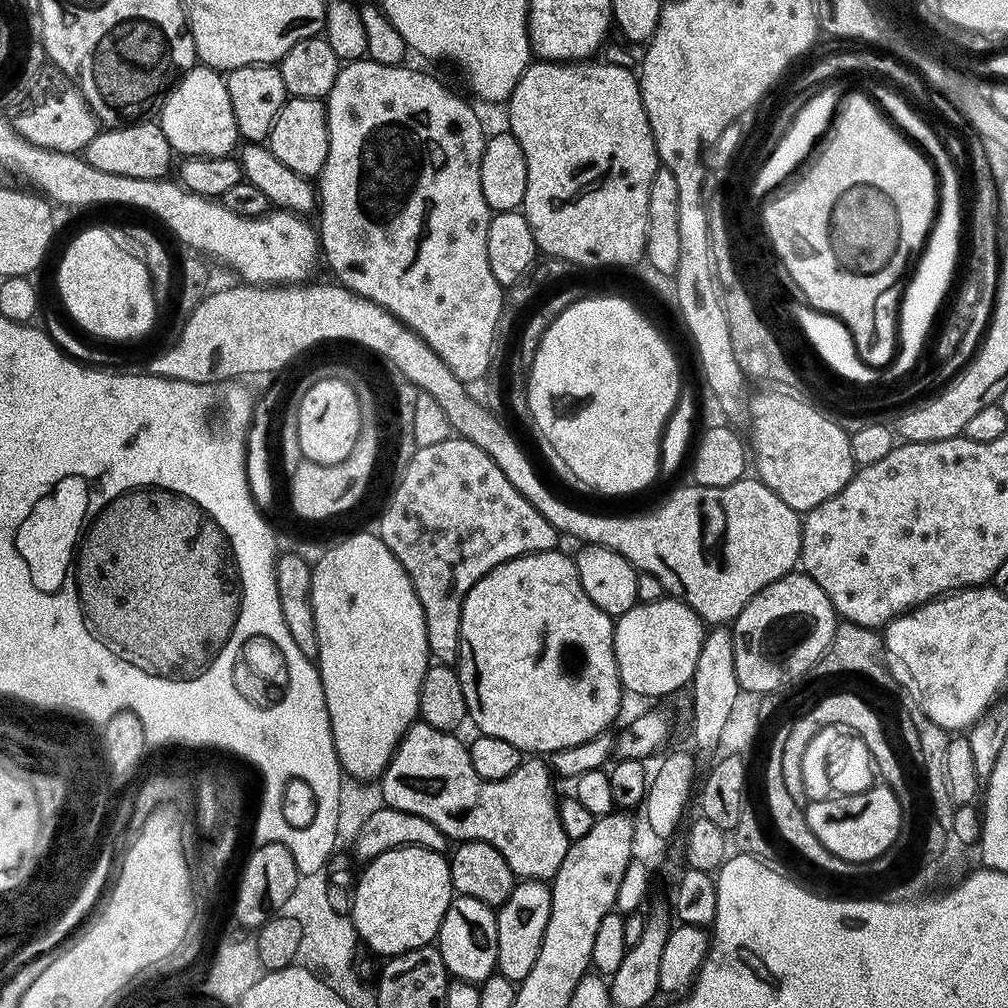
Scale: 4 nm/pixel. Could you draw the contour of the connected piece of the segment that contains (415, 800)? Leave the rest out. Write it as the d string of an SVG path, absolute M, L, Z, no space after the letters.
M423 722L411 724L378 781L383 803L406 814L420 815L436 826L449 841L481 840L494 846L494 850L506 858L506 866L510 866L518 878L551 881L558 866L562 866L562 858L566 858L570 841L560 821L558 795L552 789L554 776L549 765L545 761L543 764L540 758L524 758L514 774L501 780L487 780L478 774L478 770L474 770L468 744L458 737L450 732L432 729Z

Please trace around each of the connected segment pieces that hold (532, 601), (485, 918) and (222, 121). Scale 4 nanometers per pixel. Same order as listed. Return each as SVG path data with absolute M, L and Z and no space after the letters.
M560 550L551 552L531 552L529 556L519 556L513 560L507 560L502 566L490 570L475 584L466 594L462 606L462 626L460 627L460 659L458 661L458 673L461 688L465 694L465 706L467 719L476 723L476 732L503 738L510 742L510 746L518 746L524 754L551 754L558 750L566 750L570 746L578 746L595 736L605 735L608 727L616 720L620 712L620 696L622 697L622 685L618 674L618 662L614 654L614 627L613 617L607 616L586 594L580 585L575 559L571 555L563 556Z
M453 895L450 906L440 923L438 947L449 977L483 984L484 979L497 971L498 930L493 905L478 902L478 898Z
M197 66L185 72L158 109L158 123L173 153L189 156L231 156L238 144L234 106L230 106L228 81L215 68Z

